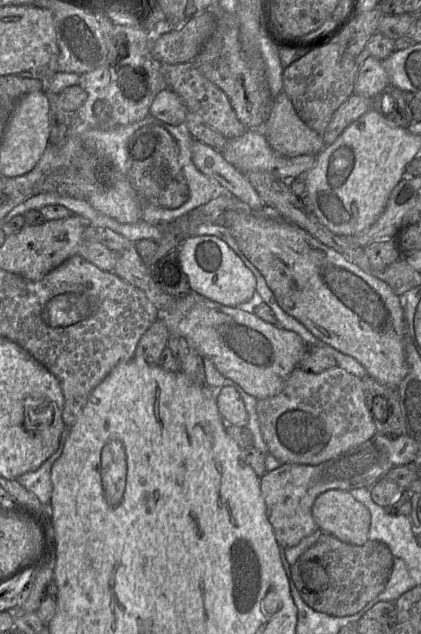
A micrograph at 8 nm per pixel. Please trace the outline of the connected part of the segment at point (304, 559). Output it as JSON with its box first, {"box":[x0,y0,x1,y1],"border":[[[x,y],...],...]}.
{"box":[291,532,393,617],"border":[[[323,532],[291,565],[291,576],[308,606],[331,616],[345,617],[358,613],[384,591],[393,563],[392,552],[381,542],[353,545]]]}

